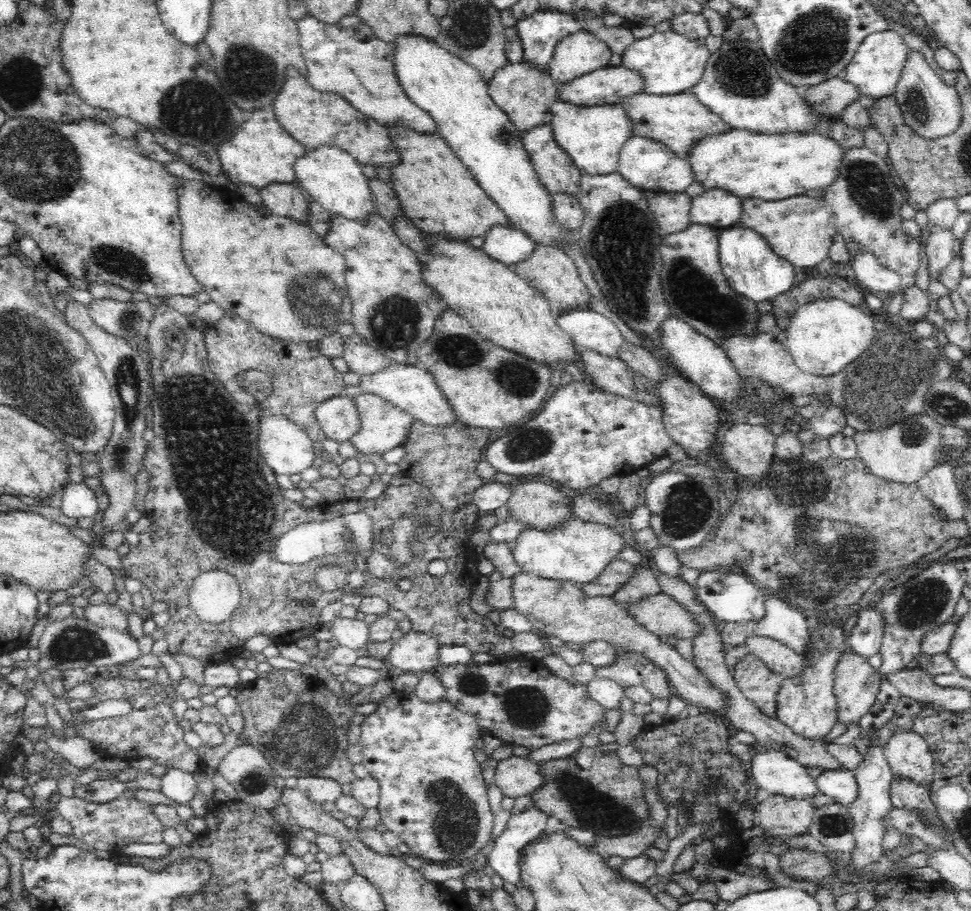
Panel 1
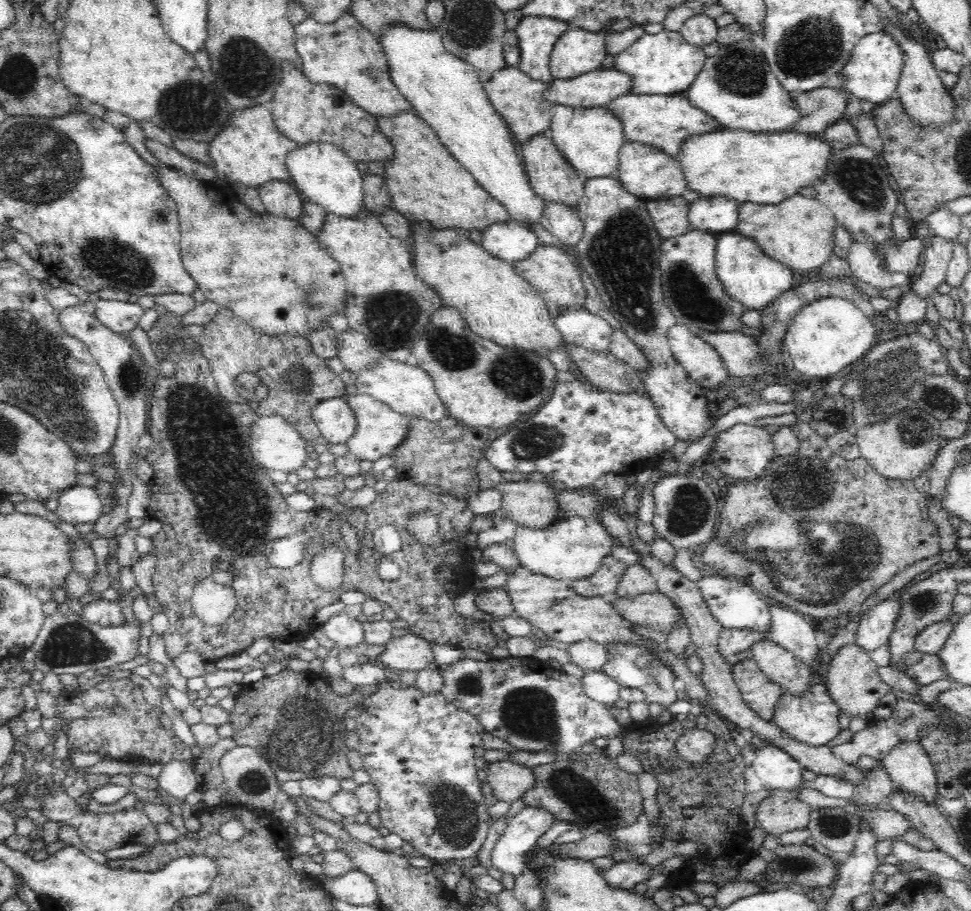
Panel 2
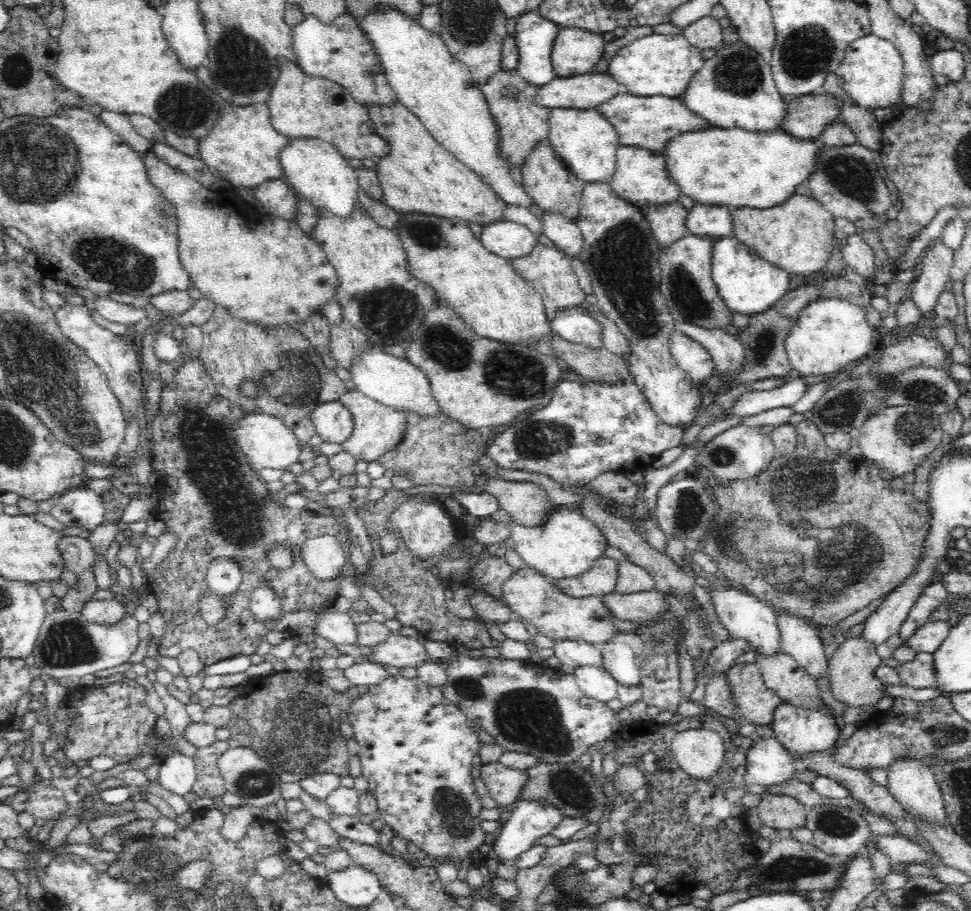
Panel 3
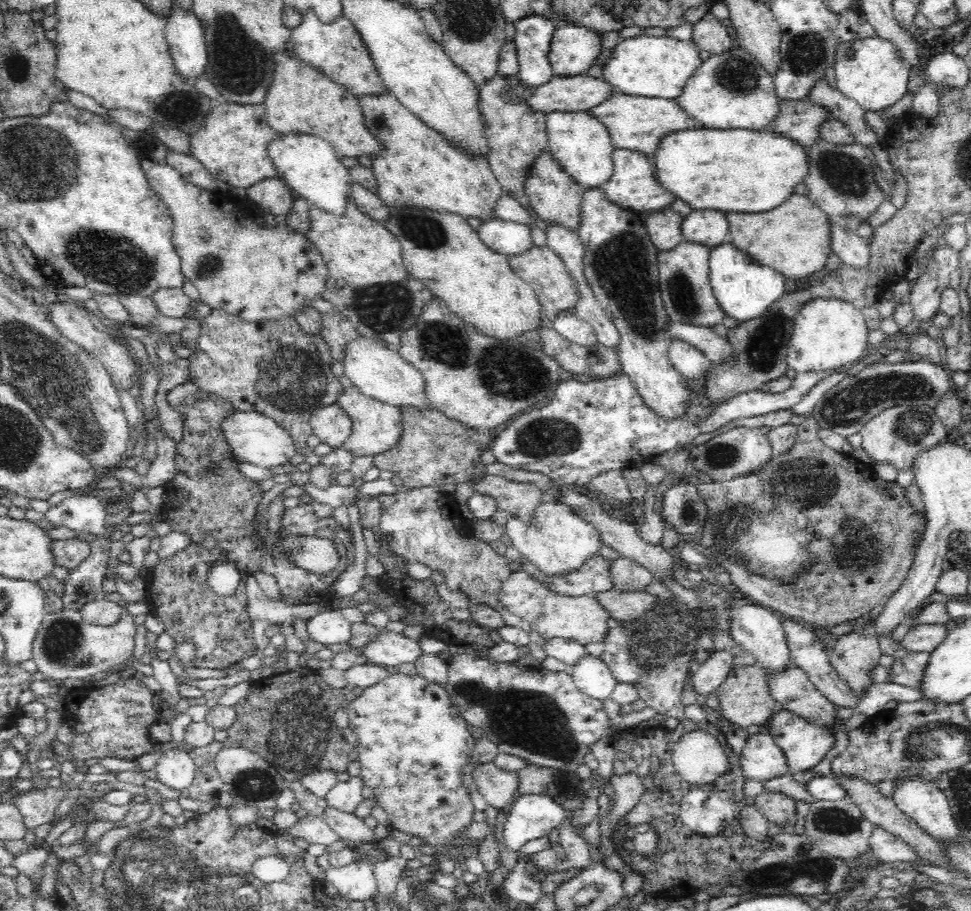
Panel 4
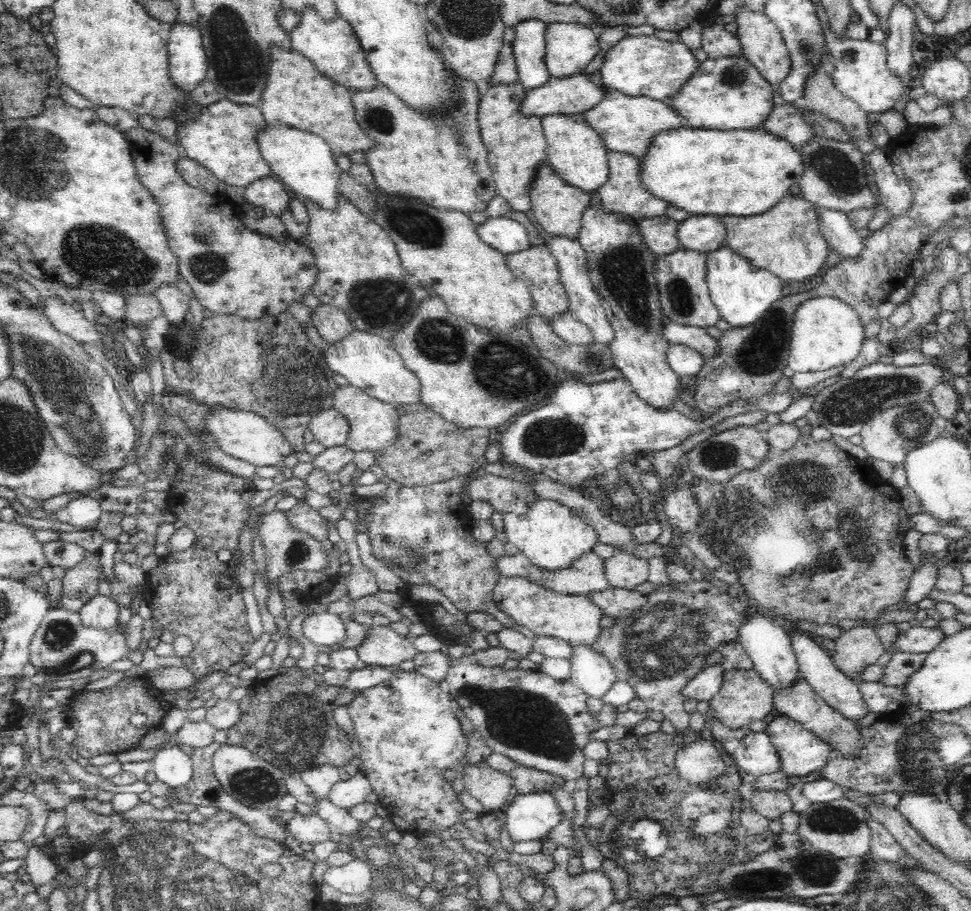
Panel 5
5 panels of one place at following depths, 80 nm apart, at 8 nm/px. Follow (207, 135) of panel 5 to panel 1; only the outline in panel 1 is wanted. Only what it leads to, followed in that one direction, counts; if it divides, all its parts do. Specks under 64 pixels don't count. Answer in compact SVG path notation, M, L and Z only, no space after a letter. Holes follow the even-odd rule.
M273 106L247 113L242 126L234 128L226 140L216 148L223 173L236 185L248 185L259 190L275 183L296 183L294 164L307 149L282 130Z

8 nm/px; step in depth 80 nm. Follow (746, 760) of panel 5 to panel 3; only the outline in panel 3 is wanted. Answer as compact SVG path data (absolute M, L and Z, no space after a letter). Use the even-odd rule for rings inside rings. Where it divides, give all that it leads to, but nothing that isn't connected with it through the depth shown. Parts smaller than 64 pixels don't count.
M775 736L753 741L745 758L748 774L767 787L793 780L796 770L801 768L800 761L795 760Z

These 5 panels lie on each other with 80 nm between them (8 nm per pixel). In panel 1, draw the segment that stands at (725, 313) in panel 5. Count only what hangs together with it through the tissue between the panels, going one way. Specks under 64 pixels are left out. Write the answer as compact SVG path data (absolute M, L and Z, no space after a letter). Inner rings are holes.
M736 224L732 228L719 231L718 240L719 266L722 267L722 275L727 279L733 292L750 300L751 303L772 302L794 286L796 278L794 265L774 254L762 235Z

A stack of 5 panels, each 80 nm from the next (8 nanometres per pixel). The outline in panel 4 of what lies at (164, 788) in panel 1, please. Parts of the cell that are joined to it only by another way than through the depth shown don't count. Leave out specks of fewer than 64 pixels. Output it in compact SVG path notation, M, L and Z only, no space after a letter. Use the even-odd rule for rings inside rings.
M169 749L158 757L157 780L176 791L187 790L195 780L195 763L186 751Z

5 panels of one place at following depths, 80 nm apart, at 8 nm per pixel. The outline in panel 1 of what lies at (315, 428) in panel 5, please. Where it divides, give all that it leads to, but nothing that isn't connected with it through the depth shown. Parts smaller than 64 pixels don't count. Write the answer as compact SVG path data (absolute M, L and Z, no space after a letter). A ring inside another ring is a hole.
M342 395L330 397L315 408L315 415L326 438L338 443L350 440L359 432L359 414L352 398Z

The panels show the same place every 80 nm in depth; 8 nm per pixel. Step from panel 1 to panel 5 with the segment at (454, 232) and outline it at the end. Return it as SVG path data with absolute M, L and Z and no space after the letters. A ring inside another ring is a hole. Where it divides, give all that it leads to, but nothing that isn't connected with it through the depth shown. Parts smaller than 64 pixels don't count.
M456 73L454 76L454 104L446 104L444 108L440 108L438 112L421 112L421 109L410 108L401 97L396 96L389 88L376 84L372 89L354 89L350 88L350 95L354 103L355 118L358 121L360 127L366 134L374 141L375 146L367 149L364 152L366 156L366 164L371 168L373 178L377 189L380 189L382 193L386 193L388 197L404 197L421 200L424 204L441 209L444 211L457 211L464 212L466 215L470 215L474 212L487 211L488 204L492 198L497 196L497 187L494 178L491 174L490 164L487 160L488 149L483 144L481 139L480 125L478 120L479 104L481 102L481 92L483 91L482 85L477 84L473 80L466 80L461 78Z

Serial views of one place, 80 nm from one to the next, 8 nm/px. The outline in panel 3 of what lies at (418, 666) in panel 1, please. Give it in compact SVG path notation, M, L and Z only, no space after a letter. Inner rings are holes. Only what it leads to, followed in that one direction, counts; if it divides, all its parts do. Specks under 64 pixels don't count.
M391 633L386 641L375 645L370 656L372 663L382 665L392 672L404 668L417 668L429 660L421 638L409 638L398 633Z

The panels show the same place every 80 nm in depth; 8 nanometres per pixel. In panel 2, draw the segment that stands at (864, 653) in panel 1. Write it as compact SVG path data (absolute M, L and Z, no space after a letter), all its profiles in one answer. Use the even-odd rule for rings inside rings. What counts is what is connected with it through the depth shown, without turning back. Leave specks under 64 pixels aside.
M902 595L880 601L863 613L856 630L856 645L872 654L877 648L886 645L894 632L895 620L904 606Z

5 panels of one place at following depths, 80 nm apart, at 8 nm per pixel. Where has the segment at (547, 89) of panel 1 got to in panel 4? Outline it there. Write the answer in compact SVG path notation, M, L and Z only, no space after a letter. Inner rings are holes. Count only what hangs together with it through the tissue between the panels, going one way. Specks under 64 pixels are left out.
M496 73L479 89L478 110L482 118L483 136L489 147L489 164L498 183L502 186L504 195L510 195L524 207L530 206L526 196L526 180L530 171L537 163L538 156L547 151L546 134L547 114L542 111L532 111L526 102L533 92L518 75L504 77Z

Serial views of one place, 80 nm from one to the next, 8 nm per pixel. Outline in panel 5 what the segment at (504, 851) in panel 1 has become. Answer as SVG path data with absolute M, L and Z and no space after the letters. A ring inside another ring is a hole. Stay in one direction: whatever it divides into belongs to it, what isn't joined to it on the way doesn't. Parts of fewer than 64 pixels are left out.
M550 792L517 793L504 812L504 825L513 842L543 840L560 824L562 814Z

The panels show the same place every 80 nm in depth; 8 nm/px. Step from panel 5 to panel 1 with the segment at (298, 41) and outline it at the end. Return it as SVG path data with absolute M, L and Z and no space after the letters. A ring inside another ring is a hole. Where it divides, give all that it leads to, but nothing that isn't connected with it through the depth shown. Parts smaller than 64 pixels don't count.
M309 14L297 20L299 30L299 47L307 64L307 76L310 86L320 92L336 92L338 96L347 100L354 108L364 116L375 120L386 127L386 124L394 124L396 120L401 124L408 124L417 132L438 132L434 119L422 111L422 108L414 104L402 90L398 83L398 77L394 72L394 47L385 40L376 36L372 28L366 26L362 19L355 14L346 14L336 24L326 24Z

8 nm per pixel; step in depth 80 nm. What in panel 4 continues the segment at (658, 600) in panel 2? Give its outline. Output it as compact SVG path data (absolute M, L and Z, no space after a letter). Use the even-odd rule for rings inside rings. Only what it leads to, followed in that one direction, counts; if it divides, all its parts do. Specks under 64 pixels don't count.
M610 589L608 592L594 594L598 603L610 613L612 618L628 623L644 617L652 610L656 596L647 591L618 592Z

